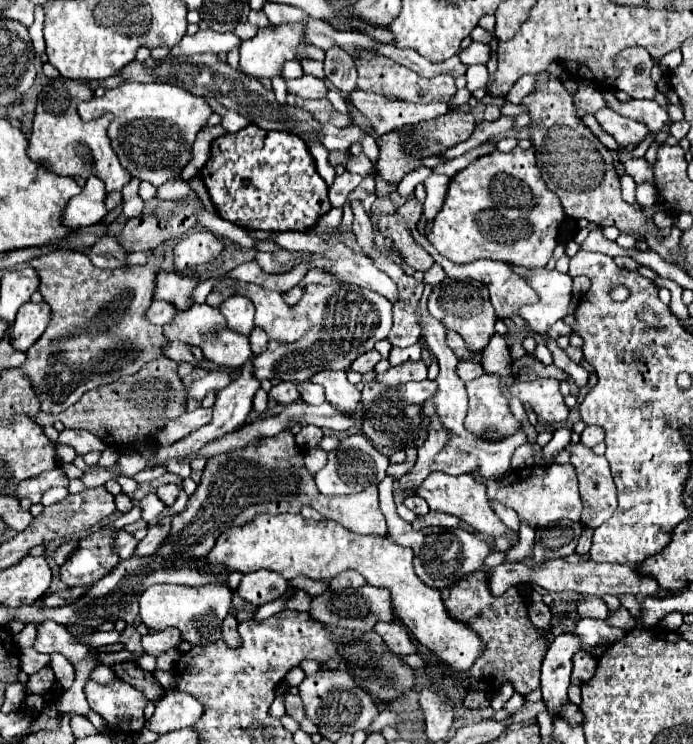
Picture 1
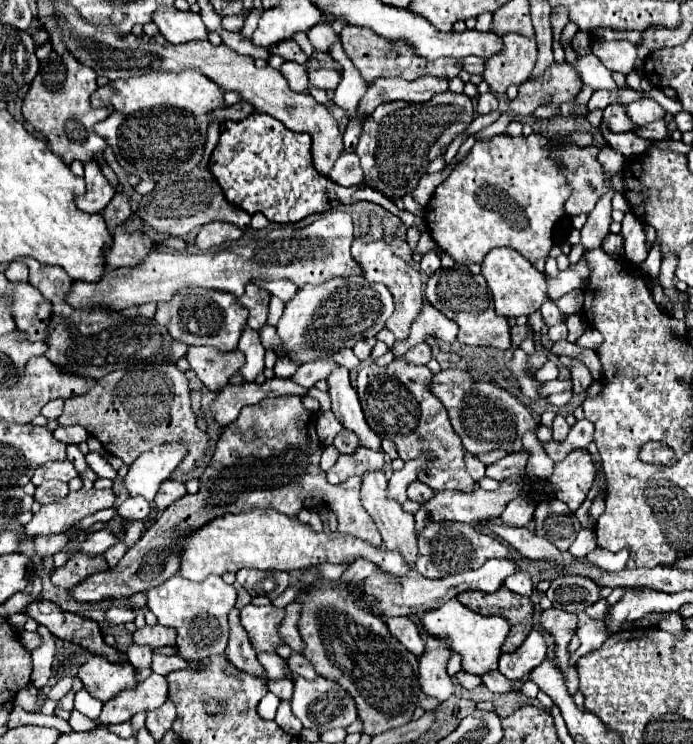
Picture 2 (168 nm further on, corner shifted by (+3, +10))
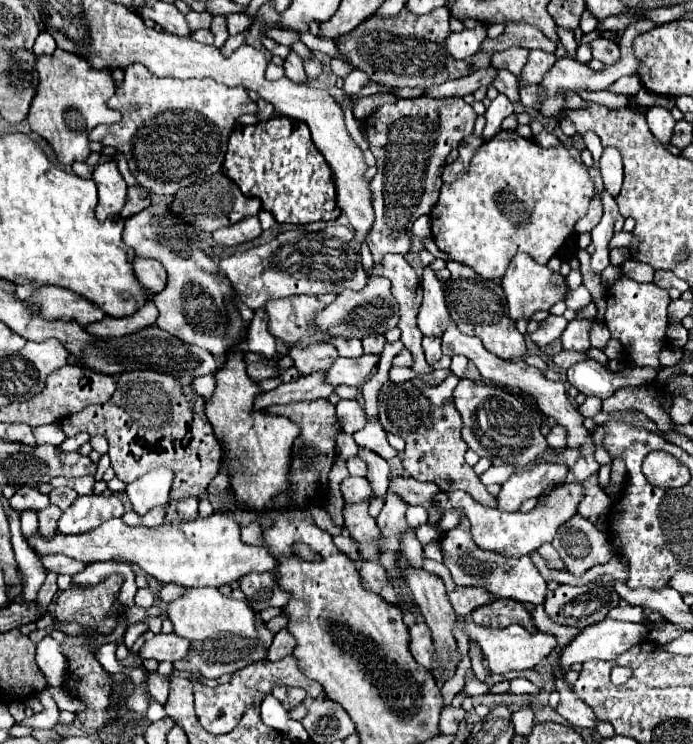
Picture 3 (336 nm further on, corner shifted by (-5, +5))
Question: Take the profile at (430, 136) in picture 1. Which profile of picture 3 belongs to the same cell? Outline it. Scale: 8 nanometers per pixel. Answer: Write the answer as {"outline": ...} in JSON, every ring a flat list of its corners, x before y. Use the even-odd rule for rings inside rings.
{"outline":[[418,97,418,99,398,99,394,103,386,103,376,109,374,115,366,117,362,121,362,127,370,141,370,151,376,157,376,169,378,173,370,181,372,189,372,207,374,207,374,225,366,237,366,243,372,251,374,261,380,261,386,253,408,253,410,249,410,235,412,225,420,215,428,215,432,205,438,201,438,193,442,187,442,171,446,165,446,157,452,149,458,149,460,141,468,135,472,135,474,121,476,121,474,109,464,103,460,97,448,97,448,99,432,99,432,97]]}

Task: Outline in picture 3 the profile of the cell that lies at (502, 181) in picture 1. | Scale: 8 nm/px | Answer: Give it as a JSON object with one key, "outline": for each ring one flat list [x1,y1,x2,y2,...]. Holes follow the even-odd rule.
{"outline":[[500,131,474,153,468,171,454,183,444,183,440,199,430,211,432,237,450,259,472,267,484,279,502,277,516,253,528,253,536,263,546,265,574,231,576,221,586,213,594,195,594,179,588,169,564,147,544,149,514,131]]}

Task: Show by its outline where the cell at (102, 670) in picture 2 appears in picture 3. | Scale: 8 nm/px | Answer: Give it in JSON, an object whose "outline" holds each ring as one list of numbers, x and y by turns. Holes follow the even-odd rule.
{"outline":[[138,622,134,625,130,625,124,634,124,644,131,651,132,646,136,642,137,638,144,634,148,630,146,623]]}

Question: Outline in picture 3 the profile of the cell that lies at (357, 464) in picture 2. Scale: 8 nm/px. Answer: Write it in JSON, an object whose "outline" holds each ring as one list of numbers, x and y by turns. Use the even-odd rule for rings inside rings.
{"outline":[[346,477,342,483,340,483,340,489,342,489,342,495,348,503,356,503,356,501,364,501,372,495,372,489,370,489,370,483,366,477]]}

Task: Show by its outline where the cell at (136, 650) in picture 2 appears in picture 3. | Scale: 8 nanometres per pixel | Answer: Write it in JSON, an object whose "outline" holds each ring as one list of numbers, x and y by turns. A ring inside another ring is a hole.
{"outline":[[148,673,148,691,158,703,166,703,168,699,168,677,154,673]]}

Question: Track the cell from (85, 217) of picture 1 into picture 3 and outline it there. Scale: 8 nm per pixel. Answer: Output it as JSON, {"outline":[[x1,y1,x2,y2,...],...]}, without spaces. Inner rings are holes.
{"outline":[[114,161,100,163,92,179,98,185,98,205,96,205,96,219,104,221,110,215,118,215,126,201,126,183,116,167]]}

